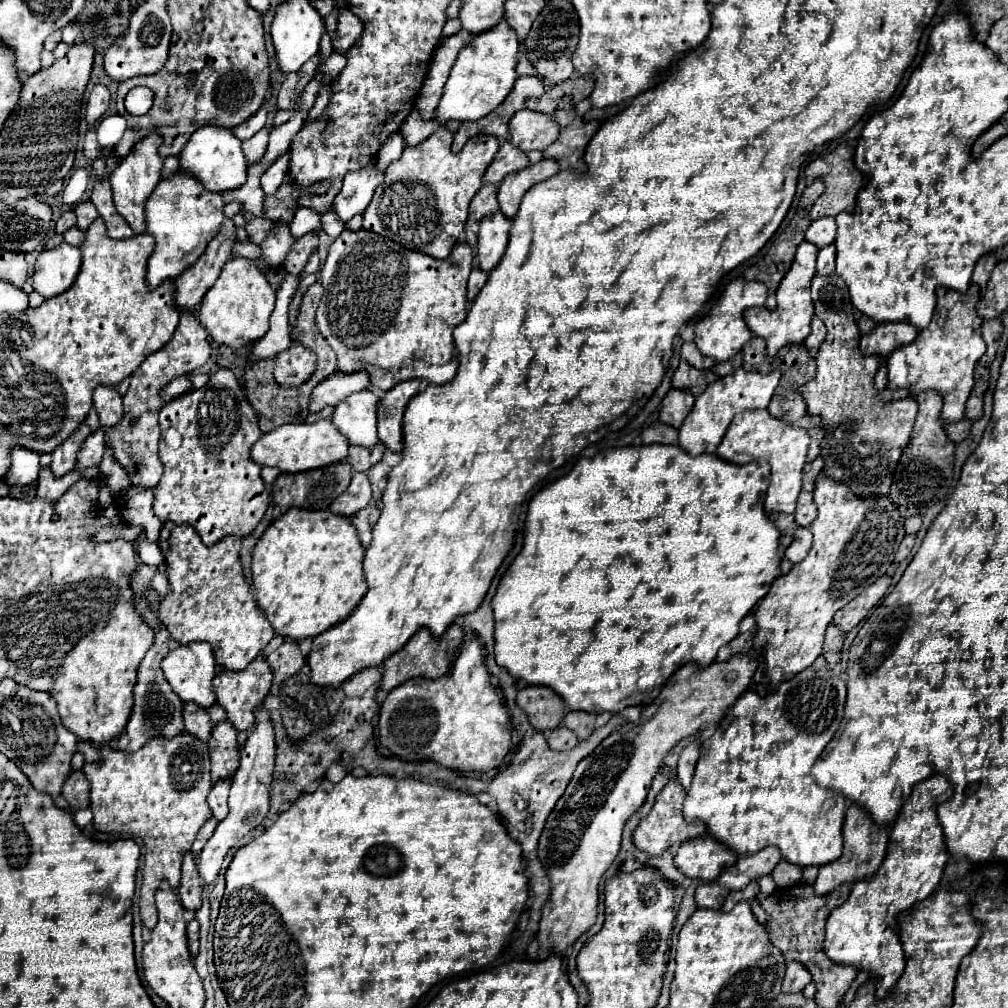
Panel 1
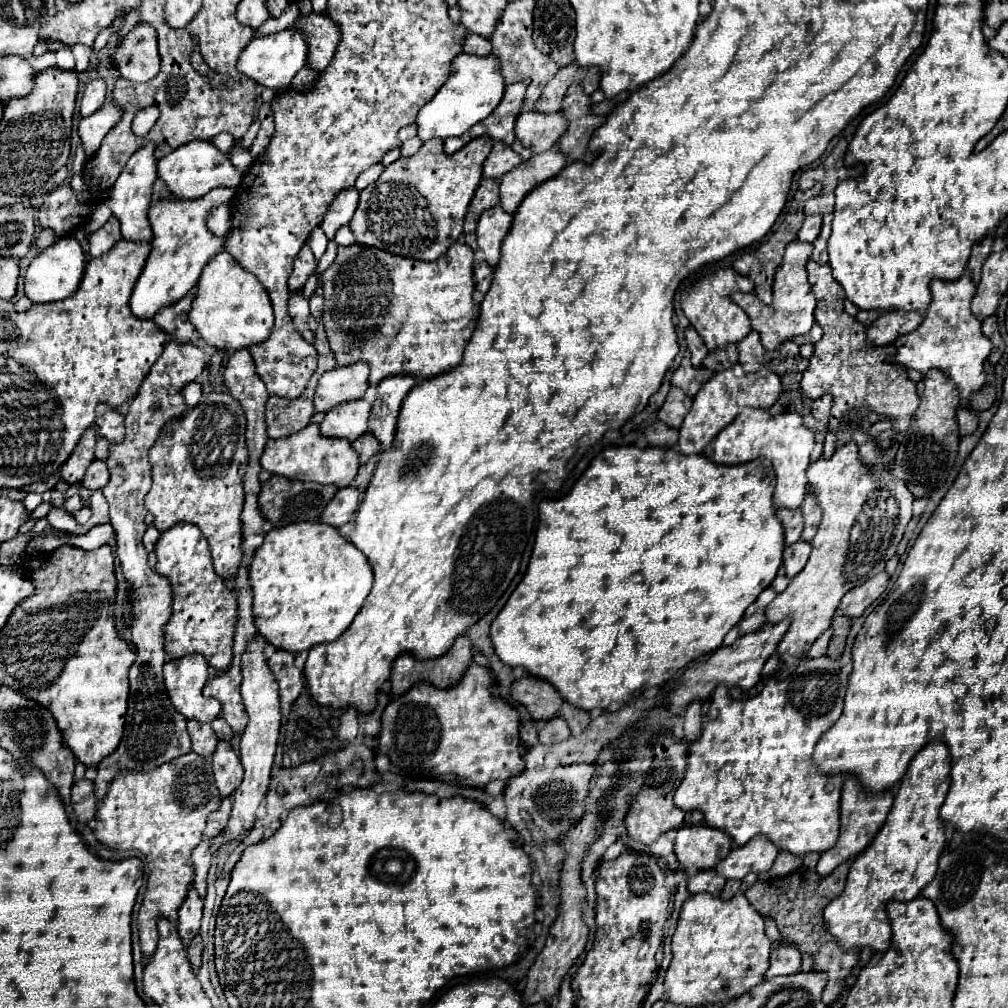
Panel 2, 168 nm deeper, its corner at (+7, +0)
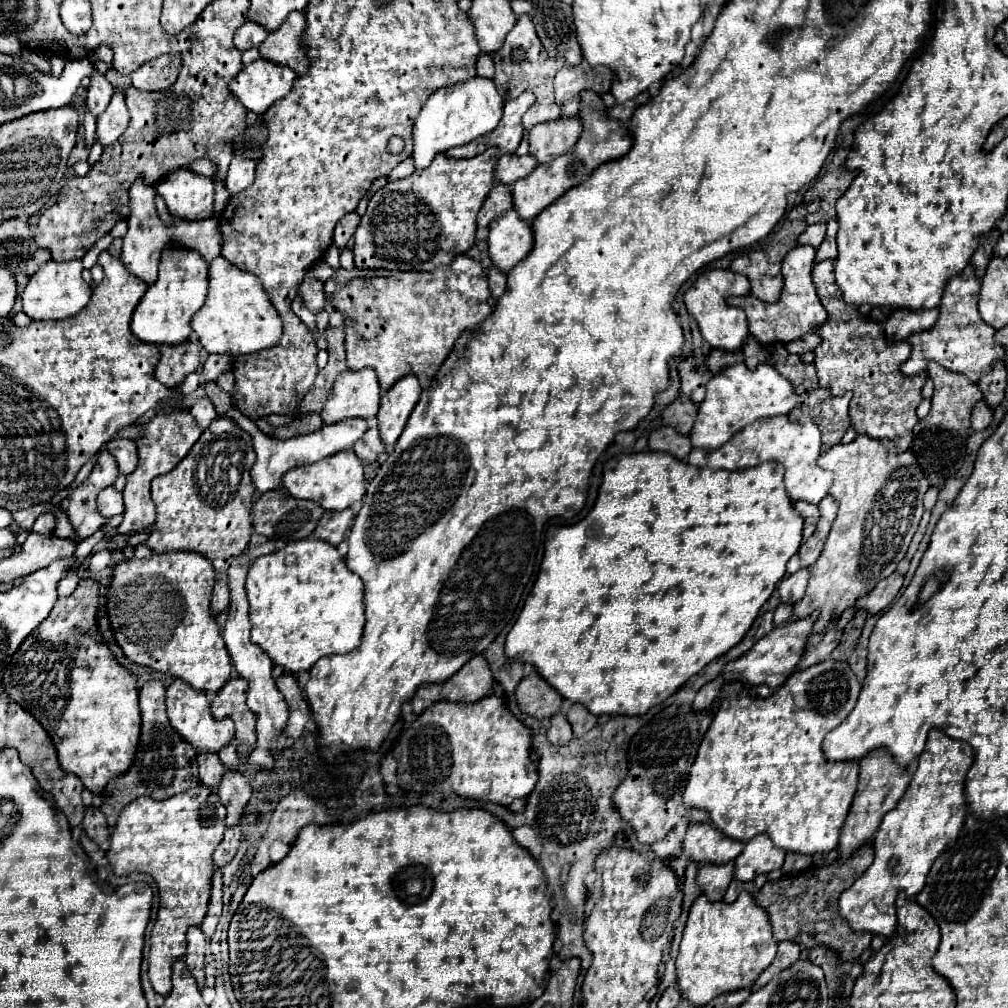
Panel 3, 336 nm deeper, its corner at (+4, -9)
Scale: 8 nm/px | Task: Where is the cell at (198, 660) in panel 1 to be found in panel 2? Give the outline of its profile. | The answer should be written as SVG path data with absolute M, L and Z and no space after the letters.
M190 654L166 662L164 666L164 682L170 702L188 720L212 722L222 712L222 704L216 698L206 698L202 694L206 680L208 662L200 654Z

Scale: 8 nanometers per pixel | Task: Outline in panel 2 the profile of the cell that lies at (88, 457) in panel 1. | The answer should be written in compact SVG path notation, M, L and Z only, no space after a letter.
M94 460L94 464L88 468L88 472L84 476L82 486L88 488L88 490L92 490L92 492L96 492L96 490L102 490L106 486L108 478L110 478L110 474L108 474L106 464L100 462L100 460Z

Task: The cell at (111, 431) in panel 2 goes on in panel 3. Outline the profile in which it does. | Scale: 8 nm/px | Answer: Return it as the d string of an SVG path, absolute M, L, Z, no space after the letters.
M111 439L107 445L107 451L117 459L119 471L129 473L137 465L137 447L133 439Z

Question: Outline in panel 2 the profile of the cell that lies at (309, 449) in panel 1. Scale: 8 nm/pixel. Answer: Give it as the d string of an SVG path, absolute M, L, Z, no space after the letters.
M310 424L304 430L288 436L288 438L268 440L260 464L264 470L268 470L276 476L284 476L290 480L300 480L300 482L334 484L336 488L350 486L354 476L358 474L358 468L360 468L358 454L352 448L352 444L348 440L342 440L342 438L340 440L338 438L324 438L316 424Z

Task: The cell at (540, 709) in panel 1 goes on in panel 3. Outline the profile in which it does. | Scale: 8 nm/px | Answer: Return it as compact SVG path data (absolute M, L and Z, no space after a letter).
M537 673L523 677L515 689L519 709L535 719L549 719L561 713L563 697Z

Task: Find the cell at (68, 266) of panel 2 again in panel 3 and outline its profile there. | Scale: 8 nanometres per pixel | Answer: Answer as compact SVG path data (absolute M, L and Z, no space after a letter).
M81 259L73 261L47 261L39 267L35 275L31 275L25 291L23 291L23 311L35 319L65 319L71 315L77 315L91 299L91 287L81 277L83 263Z

